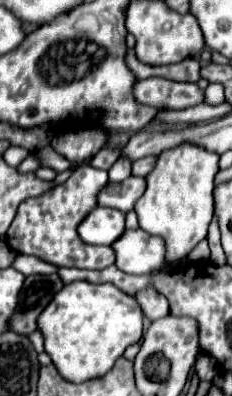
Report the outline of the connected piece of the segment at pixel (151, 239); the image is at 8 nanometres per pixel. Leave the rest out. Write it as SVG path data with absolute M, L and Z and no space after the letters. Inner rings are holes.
M125 230L125 236L113 244L117 254L117 268L127 274L153 274L165 266L165 240L159 236L149 236L145 230Z

